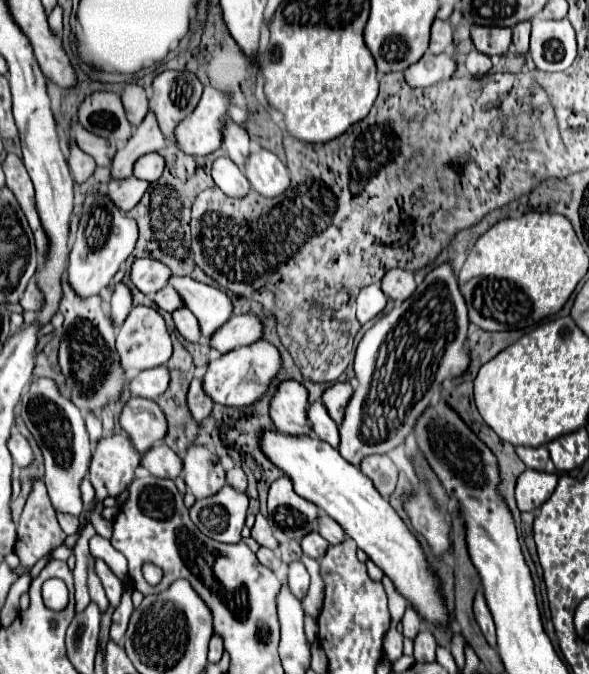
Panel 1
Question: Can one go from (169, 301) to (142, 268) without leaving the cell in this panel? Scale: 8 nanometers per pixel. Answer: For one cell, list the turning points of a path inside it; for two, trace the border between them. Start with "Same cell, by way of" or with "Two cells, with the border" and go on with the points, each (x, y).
Two cells, with the border (151, 297), (152, 295), (154, 295), (154, 293), (157, 293), (158, 291), (160, 291), (160, 289), (162, 289), (162, 287), (165, 287), (168, 284)

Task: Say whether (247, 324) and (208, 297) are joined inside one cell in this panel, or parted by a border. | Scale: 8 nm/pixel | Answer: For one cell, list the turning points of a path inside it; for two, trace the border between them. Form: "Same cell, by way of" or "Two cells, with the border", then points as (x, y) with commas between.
Two cells, with the border (206, 341), (233, 316)

